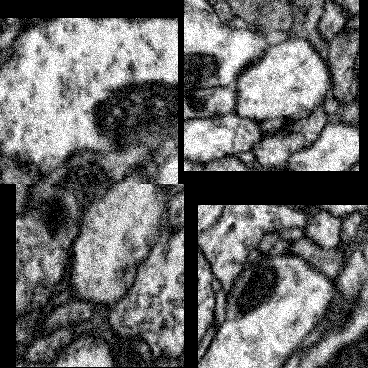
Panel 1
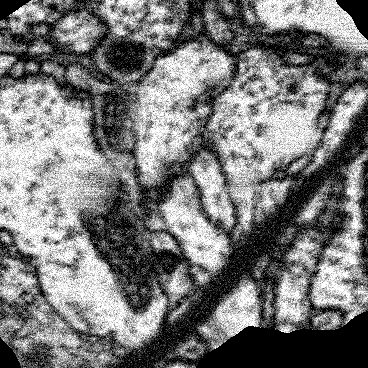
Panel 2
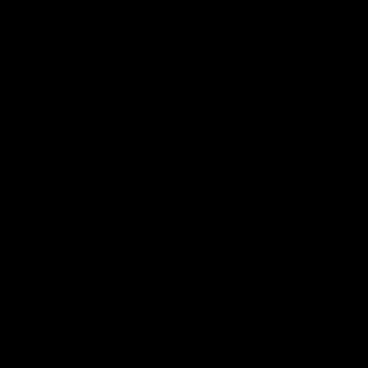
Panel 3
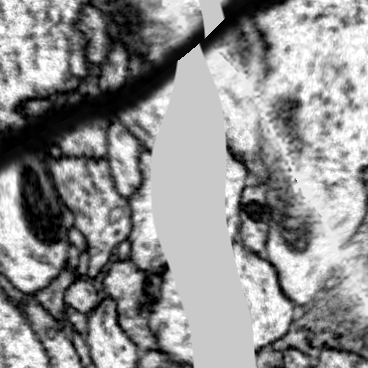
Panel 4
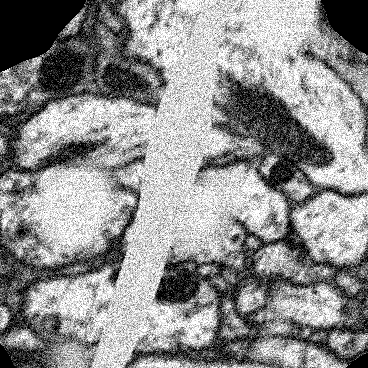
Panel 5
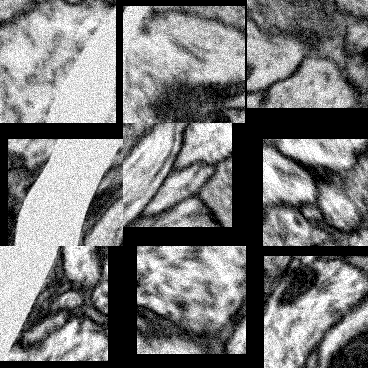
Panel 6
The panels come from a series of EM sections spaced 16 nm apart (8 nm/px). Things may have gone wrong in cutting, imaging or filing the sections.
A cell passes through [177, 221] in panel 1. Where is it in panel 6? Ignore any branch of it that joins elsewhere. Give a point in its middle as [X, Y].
[177, 186]

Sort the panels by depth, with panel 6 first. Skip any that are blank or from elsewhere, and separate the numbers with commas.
6, 5, 4, 2, 1

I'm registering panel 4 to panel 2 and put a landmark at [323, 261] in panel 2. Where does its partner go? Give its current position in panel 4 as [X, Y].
[25, 328]

